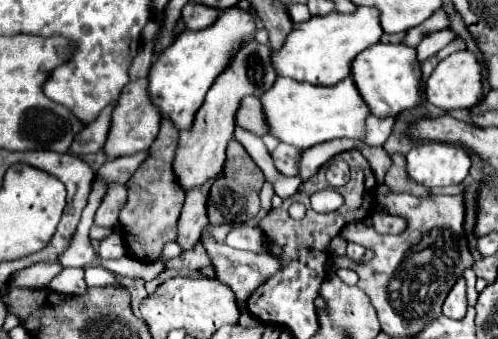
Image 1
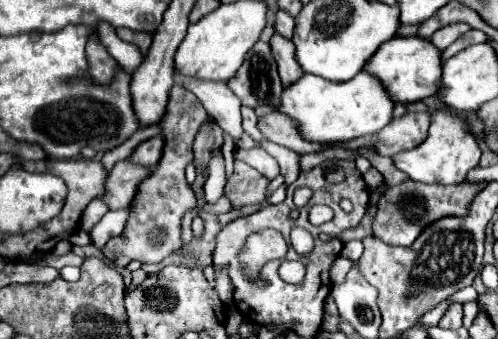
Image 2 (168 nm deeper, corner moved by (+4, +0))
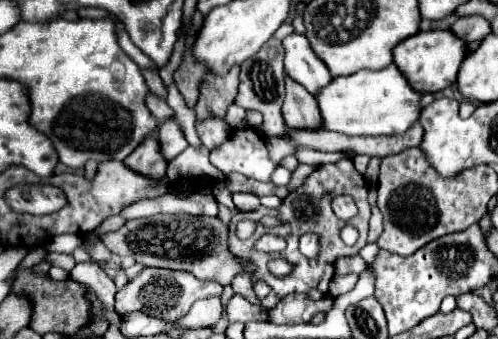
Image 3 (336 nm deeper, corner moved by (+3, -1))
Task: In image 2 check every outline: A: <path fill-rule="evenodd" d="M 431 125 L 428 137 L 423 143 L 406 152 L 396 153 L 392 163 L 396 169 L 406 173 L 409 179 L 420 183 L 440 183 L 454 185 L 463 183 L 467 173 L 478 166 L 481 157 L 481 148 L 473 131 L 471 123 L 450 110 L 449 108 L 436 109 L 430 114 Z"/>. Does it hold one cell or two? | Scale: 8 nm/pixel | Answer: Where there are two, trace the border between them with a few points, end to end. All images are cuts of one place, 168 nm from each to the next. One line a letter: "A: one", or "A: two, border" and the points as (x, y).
A: one

